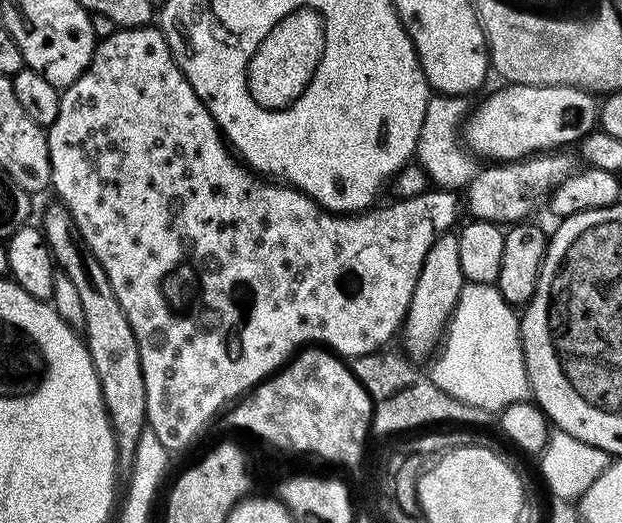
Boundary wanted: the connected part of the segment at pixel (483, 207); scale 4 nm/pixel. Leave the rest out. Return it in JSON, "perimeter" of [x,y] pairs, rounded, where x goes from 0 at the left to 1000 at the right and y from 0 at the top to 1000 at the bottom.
{"perimeter":[[[868,291],[833,310],[783,314],[748,361],[748,402],[767,424],[826,428],[844,424],[867,392],[884,380],[886,369],[921,329],[912,291]]]}

